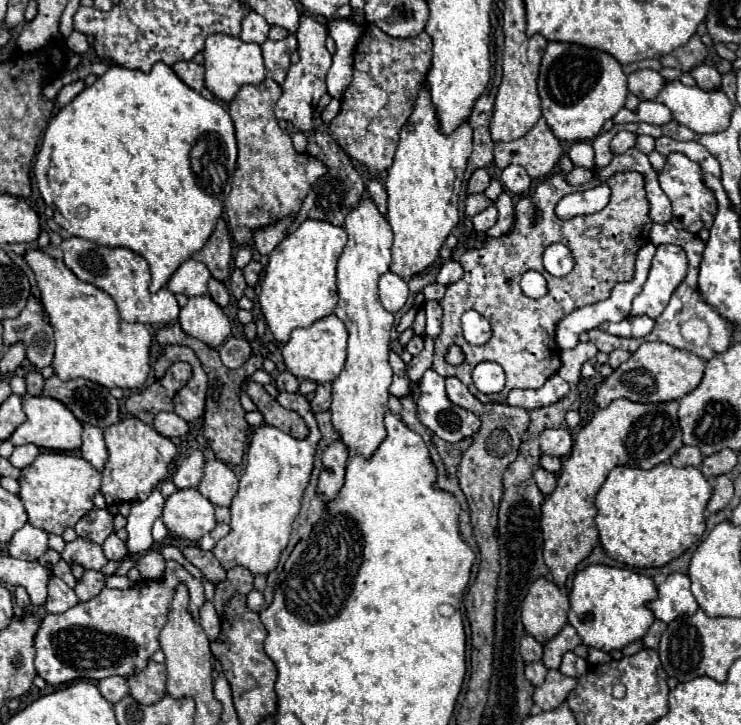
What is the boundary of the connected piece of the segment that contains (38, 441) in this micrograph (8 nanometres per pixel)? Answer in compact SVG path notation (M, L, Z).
M24 395L24 413L28 419L10 435L10 441L14 443L14 447L26 445L26 443L32 443L42 449L52 449L52 451L78 451L82 447L82 439L80 439L82 423L60 401L44 395L40 397Z

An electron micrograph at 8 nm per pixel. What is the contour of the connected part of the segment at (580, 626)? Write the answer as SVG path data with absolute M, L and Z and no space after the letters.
M588 565L576 573L570 593L568 623L580 633L582 643L602 651L622 651L628 643L642 639L654 623L648 603L658 597L654 579L632 569L610 565Z

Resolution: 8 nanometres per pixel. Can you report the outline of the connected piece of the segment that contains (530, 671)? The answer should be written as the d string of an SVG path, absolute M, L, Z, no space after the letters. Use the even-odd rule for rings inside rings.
M538 661L536 665L526 665L526 679L528 679L534 687L538 687L538 685L544 683L546 671L548 671L548 669L544 669L544 663L542 663L542 661Z

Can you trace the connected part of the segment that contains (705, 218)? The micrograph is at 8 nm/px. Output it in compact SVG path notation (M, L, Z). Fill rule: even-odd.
M670 153L666 157L664 171L660 173L660 187L672 201L672 219L670 223L676 225L676 229L684 229L690 233L698 233L700 229L710 229L714 215L716 215L716 199L714 193L704 185L700 177L700 165L694 161L688 161L682 153Z

